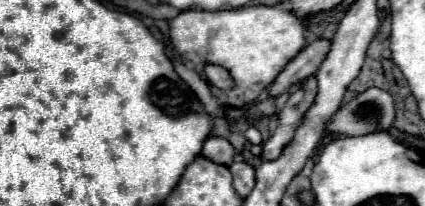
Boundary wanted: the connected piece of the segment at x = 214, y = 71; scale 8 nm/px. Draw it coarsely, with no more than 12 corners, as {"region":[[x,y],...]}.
{"region":[[214,64],[204,66],[208,82],[216,88],[234,88],[230,72]]}

